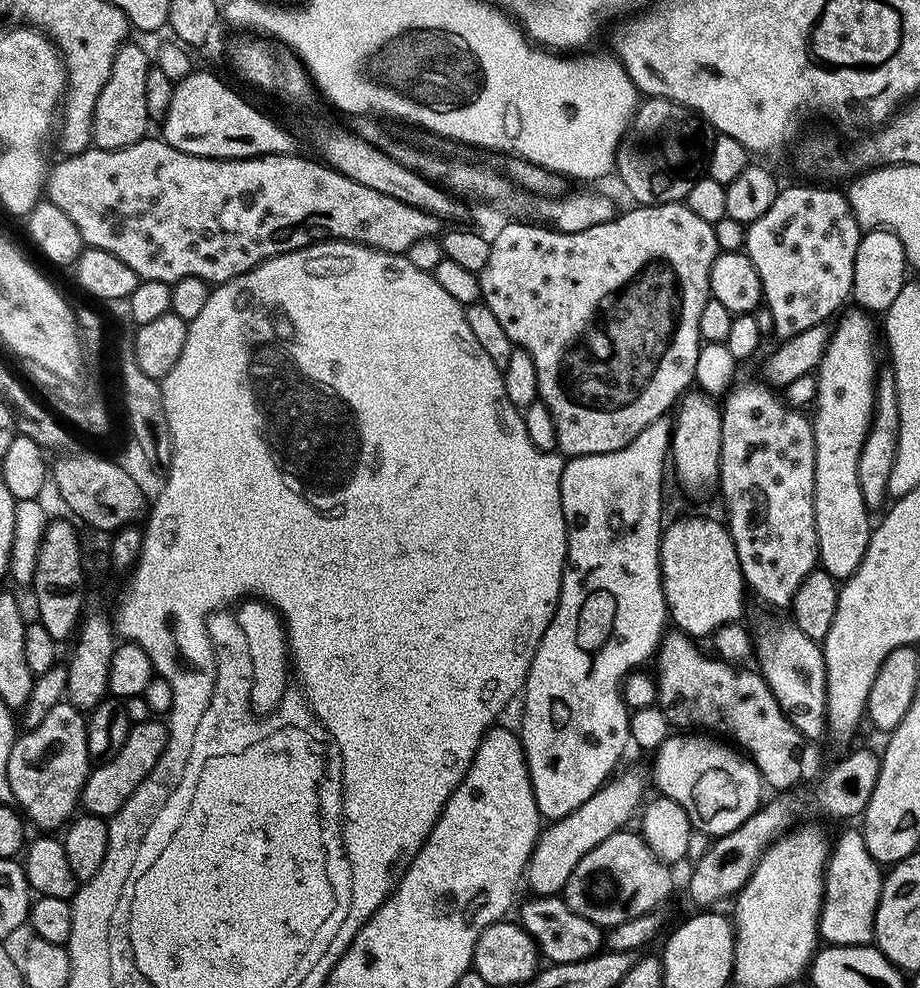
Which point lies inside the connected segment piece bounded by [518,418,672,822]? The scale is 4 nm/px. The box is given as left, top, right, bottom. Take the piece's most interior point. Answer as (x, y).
(609, 621)

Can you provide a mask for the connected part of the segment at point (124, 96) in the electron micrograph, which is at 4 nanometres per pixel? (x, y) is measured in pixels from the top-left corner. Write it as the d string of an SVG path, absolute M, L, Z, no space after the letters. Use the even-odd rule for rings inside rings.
M125 42L120 45L120 49L114 54L114 66L110 66L110 78L106 78L102 94L98 94L92 119L92 144L97 148L125 148L149 135L146 74L150 67L150 56L132 43Z

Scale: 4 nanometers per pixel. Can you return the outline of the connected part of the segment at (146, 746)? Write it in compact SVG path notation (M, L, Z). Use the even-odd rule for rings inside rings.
M153 718L141 724L132 724L128 729L128 737L122 750L118 750L118 754L114 754L114 758L97 763L89 771L88 780L84 783L84 789L80 795L80 804L87 815L105 818L115 816L116 811L130 798L133 790L150 774L150 770L154 770L154 766L158 766L158 758L162 758L162 750L166 750L166 742L168 741L167 727L159 722L161 722L159 719Z

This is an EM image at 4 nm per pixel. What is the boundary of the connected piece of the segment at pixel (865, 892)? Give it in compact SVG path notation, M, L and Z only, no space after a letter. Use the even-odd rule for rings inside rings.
M859 827L848 828L840 837L835 837L830 848L828 866L824 870L824 905L820 911L820 939L832 946L845 944L871 945L876 935L876 911L880 901L884 876L881 865L866 850L863 831Z

